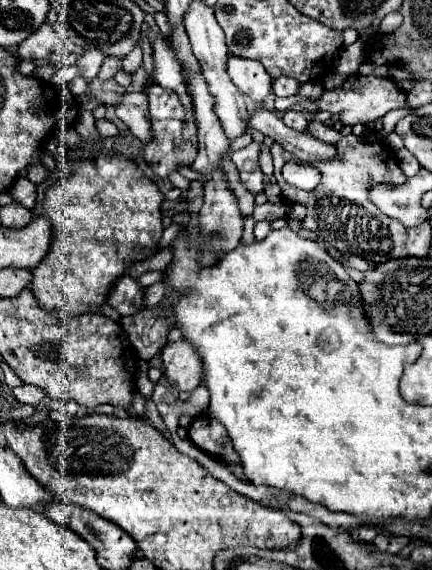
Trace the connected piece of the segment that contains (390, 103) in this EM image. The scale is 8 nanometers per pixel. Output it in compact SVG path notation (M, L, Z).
M351 75L345 79L343 85L335 89L323 89L321 97L309 99L317 109L329 111L335 119L339 119L343 125L355 125L355 123L371 123L379 117L383 117L391 109L405 107L405 93L395 87L395 83L387 77L375 77L375 75Z

